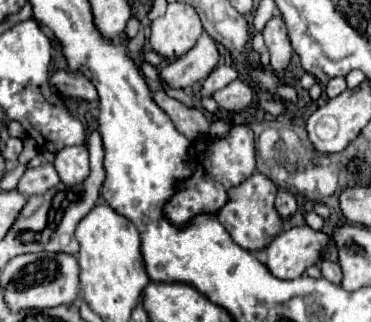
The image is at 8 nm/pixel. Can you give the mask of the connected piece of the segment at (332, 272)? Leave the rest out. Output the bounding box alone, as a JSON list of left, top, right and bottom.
[320,257,340,283]

